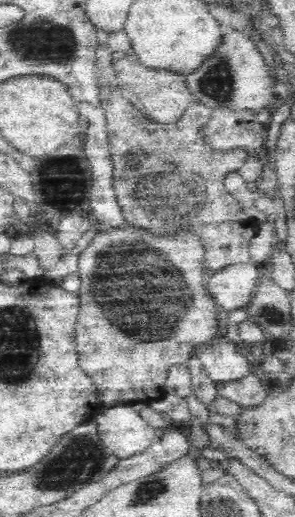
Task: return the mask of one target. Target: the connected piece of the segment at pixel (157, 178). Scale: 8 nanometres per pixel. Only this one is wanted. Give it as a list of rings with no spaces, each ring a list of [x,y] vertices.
[[[108,44],[96,49],[96,68],[102,109],[106,116],[107,137],[113,161],[113,189],[124,218],[132,225],[146,227],[159,235],[163,229],[177,233],[179,225],[203,229],[205,271],[208,276],[223,266],[250,261],[249,245],[255,239],[258,223],[246,213],[235,197],[225,189],[225,177],[245,165],[250,157],[246,147],[220,151],[207,142],[203,128],[212,123],[209,107],[194,100],[176,123],[161,124],[149,120],[122,96],[112,66]]]

